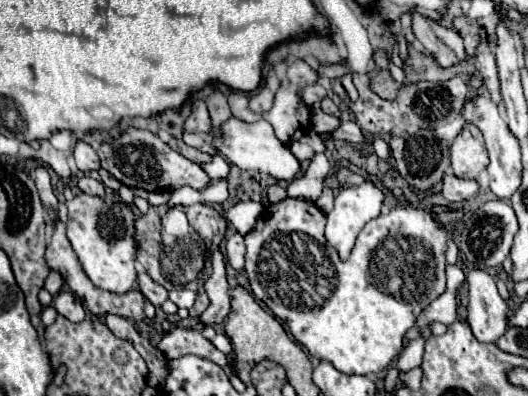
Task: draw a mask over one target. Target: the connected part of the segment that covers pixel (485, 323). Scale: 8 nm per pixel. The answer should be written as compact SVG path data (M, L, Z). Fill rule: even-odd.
M469 270L467 288L467 320L475 338L479 342L497 342L509 328L507 318L511 308L499 296L493 276L489 276L485 270Z

